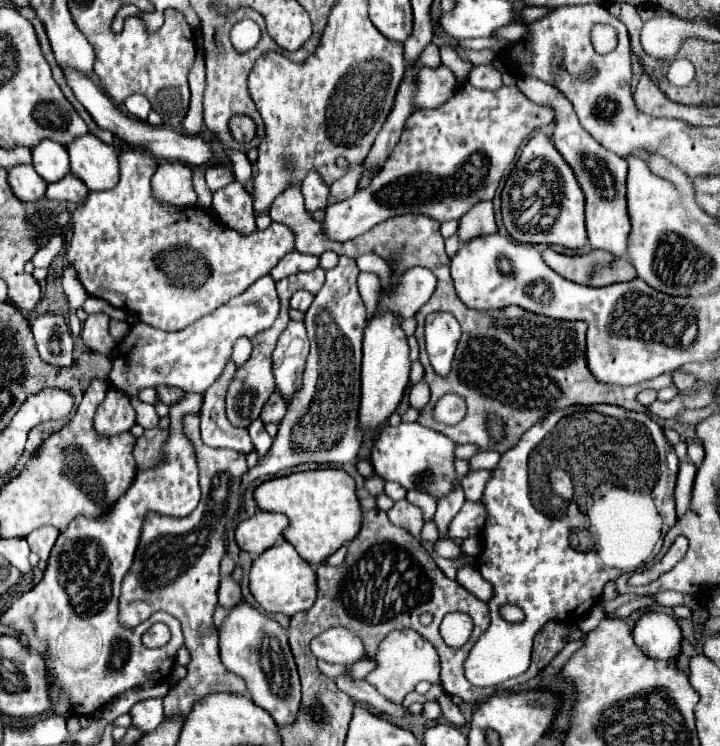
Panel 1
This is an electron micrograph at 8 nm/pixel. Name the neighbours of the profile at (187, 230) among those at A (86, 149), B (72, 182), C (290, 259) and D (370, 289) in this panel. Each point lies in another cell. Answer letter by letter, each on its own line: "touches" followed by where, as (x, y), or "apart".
A: touches (117, 180)
B: touches (86, 198)
C: touches (280, 259)
D: apart

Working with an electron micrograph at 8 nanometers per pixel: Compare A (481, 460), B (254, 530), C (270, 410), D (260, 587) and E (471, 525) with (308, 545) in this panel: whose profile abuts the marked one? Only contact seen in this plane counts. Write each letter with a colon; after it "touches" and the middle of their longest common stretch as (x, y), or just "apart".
A: apart
B: touches (281, 513)
C: apart
D: touches (298, 553)
E: apart

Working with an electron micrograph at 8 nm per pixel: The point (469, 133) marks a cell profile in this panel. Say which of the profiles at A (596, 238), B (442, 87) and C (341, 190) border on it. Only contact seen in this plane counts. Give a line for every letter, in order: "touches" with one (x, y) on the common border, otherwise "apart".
A: touches (534, 101)
B: touches (442, 103)
C: touches (343, 200)

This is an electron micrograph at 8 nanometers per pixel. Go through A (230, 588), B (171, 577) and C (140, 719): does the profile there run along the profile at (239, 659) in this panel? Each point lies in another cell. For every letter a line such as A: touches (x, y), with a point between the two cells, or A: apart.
A: touches (235, 605)
B: touches (226, 667)
C: apart

